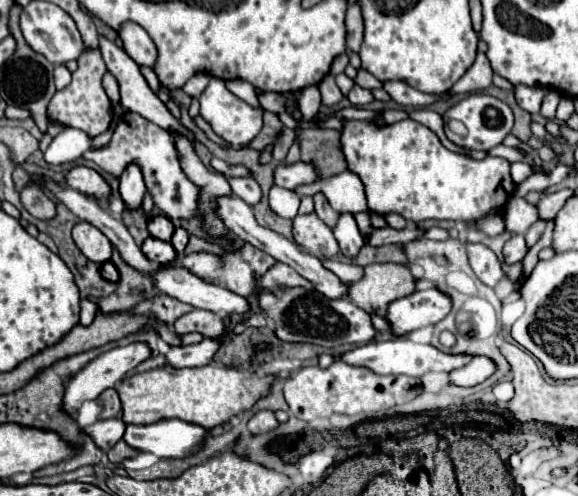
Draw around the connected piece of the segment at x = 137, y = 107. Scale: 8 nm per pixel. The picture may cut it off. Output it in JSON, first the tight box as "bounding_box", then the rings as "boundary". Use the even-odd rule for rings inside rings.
{"bounding_box":[100,37,192,137],"boundary":[[[100,37],[100,51],[102,51],[102,57],[104,57],[104,61],[106,61],[108,71],[110,71],[110,73],[118,79],[118,83],[120,83],[120,97],[122,97],[122,105],[124,105],[128,111],[134,111],[134,113],[142,115],[144,119],[148,119],[148,121],[160,125],[162,129],[176,129],[176,131],[180,131],[180,133],[192,137],[192,135],[190,135],[190,133],[180,125],[180,121],[176,121],[176,119],[170,115],[170,111],[168,111],[166,105],[156,97],[156,93],[148,87],[146,79],[144,79],[142,73],[140,73],[140,67],[138,67],[138,65],[128,57],[128,53],[126,53],[124,49],[120,49],[116,43],[108,41],[106,37]]]}

